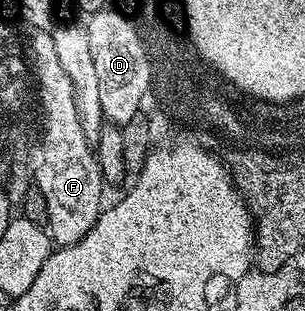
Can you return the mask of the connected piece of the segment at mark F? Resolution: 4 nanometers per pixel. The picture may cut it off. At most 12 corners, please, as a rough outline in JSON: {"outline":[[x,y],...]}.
{"outline":[[52,35],[31,46],[44,89],[47,231],[79,242],[103,211],[102,175]]}

